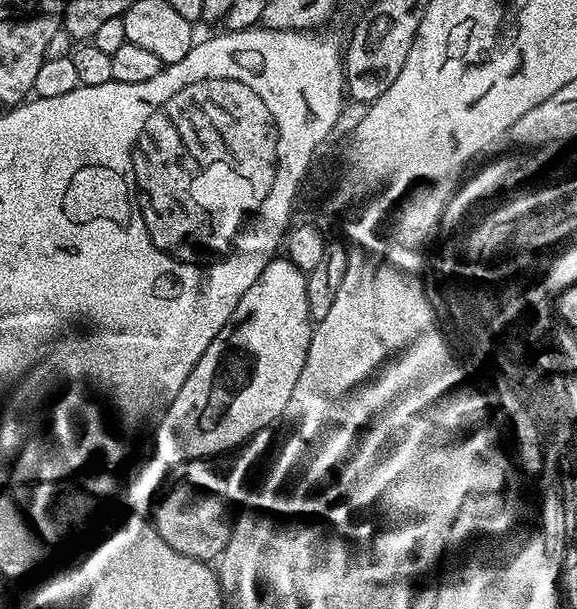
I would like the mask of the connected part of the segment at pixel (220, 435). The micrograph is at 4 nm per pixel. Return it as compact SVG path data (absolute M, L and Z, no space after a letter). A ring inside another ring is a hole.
M277 257L268 262L266 269L262 269L262 273L258 273L258 281L254 281L254 285L250 285L250 289L246 289L246 293L242 293L242 301L238 301L238 305L234 309L232 322L223 327L218 333L218 337L214 337L214 341L210 341L210 345L206 349L206 353L202 353L198 365L194 365L190 377L186 377L186 385L182 385L182 389L178 389L178 397L174 397L168 410L159 416L158 422L155 424L157 427L154 458L162 461L165 468L171 469L195 459L212 459L217 457L216 455L222 454L223 451L231 452L233 449L239 448L240 444L248 440L254 433L271 428L273 426L271 423L276 418L279 420L283 416L286 405L290 402L290 393L294 393L294 384L297 383L298 376L302 374L302 365L306 365L306 353L310 349L312 340L314 324L310 317L310 305L306 305L307 280L307 274L300 271L298 265L291 263L287 257Z

